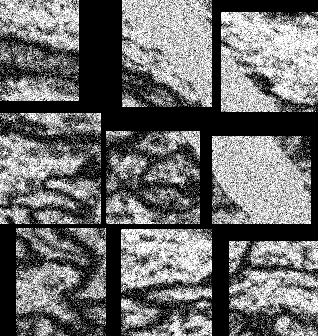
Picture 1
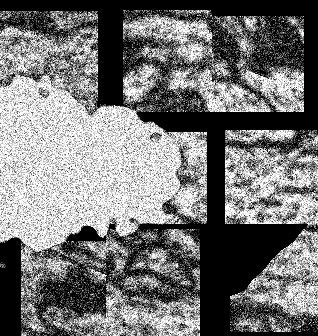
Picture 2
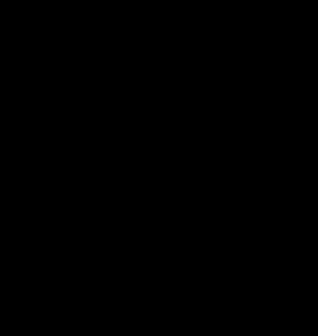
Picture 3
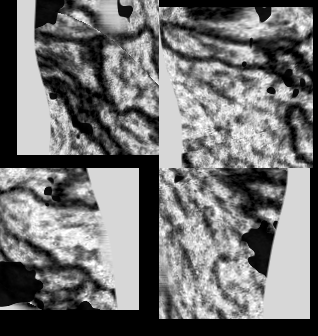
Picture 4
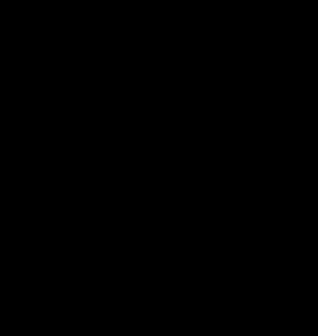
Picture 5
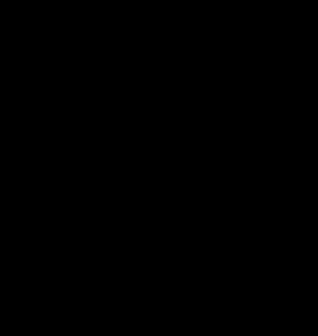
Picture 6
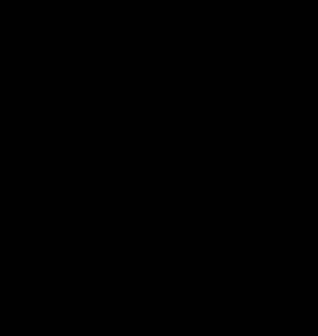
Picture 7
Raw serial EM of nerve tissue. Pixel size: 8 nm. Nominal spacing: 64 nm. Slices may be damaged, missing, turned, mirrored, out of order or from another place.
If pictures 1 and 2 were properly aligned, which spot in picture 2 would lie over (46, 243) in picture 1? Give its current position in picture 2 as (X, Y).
(72, 284)

